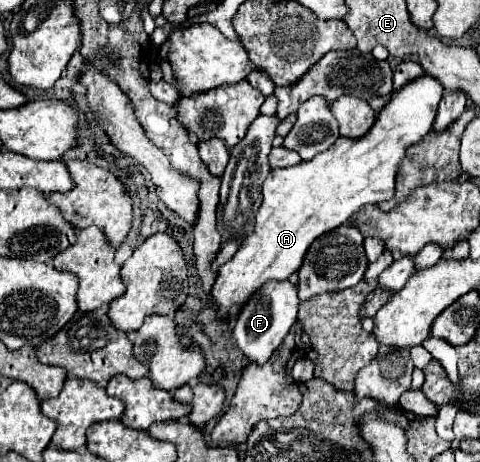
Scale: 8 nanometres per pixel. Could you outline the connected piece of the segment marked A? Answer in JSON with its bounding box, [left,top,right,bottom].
[199,75,443,323]

